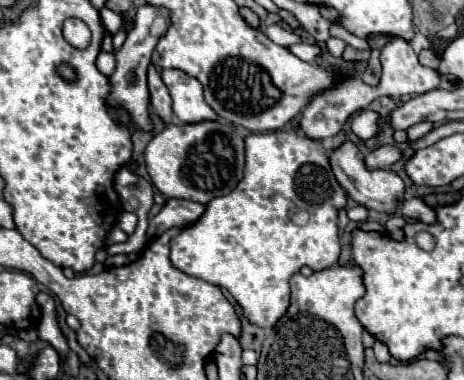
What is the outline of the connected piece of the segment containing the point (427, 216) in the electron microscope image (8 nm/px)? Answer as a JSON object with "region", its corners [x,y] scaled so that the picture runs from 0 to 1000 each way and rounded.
{"region":[[[884,521],[871,526],[862,542],[862,563],[884,579],[905,579],[914,589],[935,589],[940,584],[940,558],[905,521]]]}

